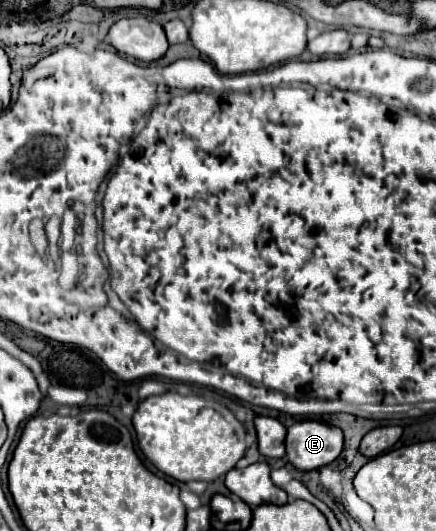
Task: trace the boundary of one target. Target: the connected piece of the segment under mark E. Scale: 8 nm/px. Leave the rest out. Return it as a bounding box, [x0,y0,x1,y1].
[286,420,342,470]

